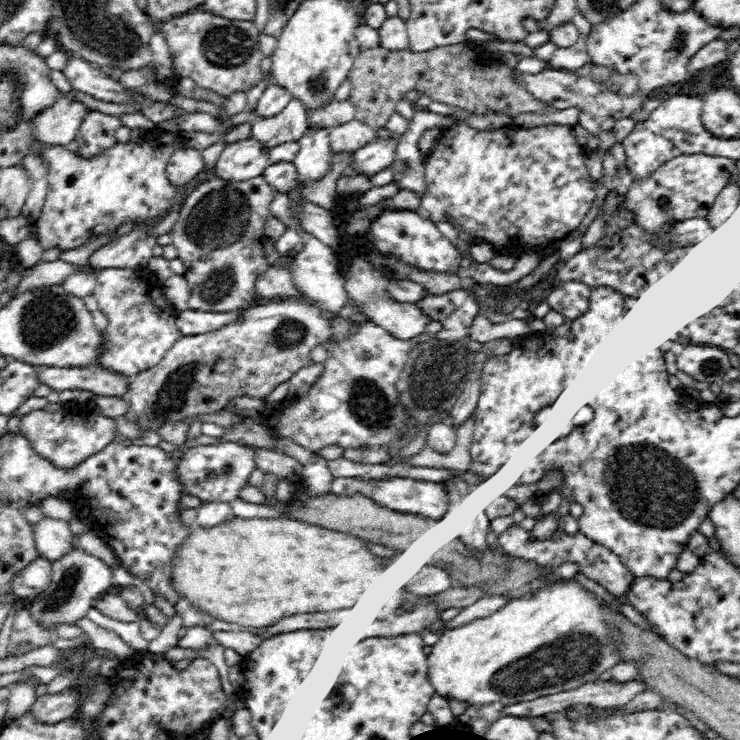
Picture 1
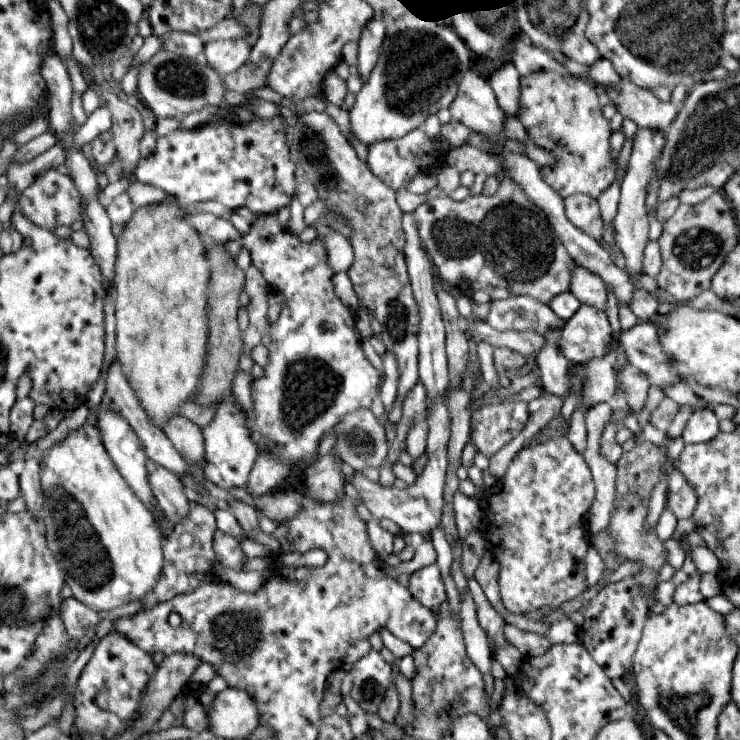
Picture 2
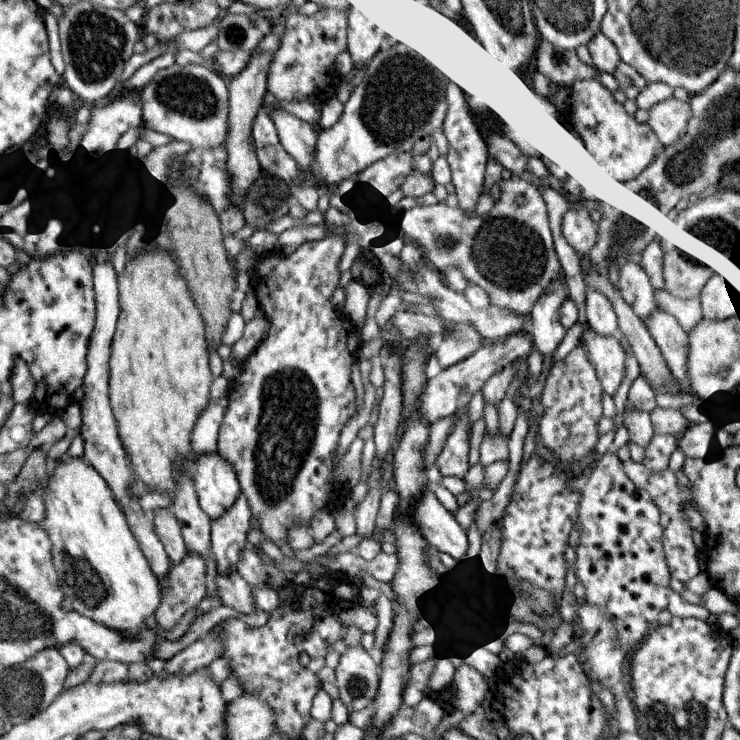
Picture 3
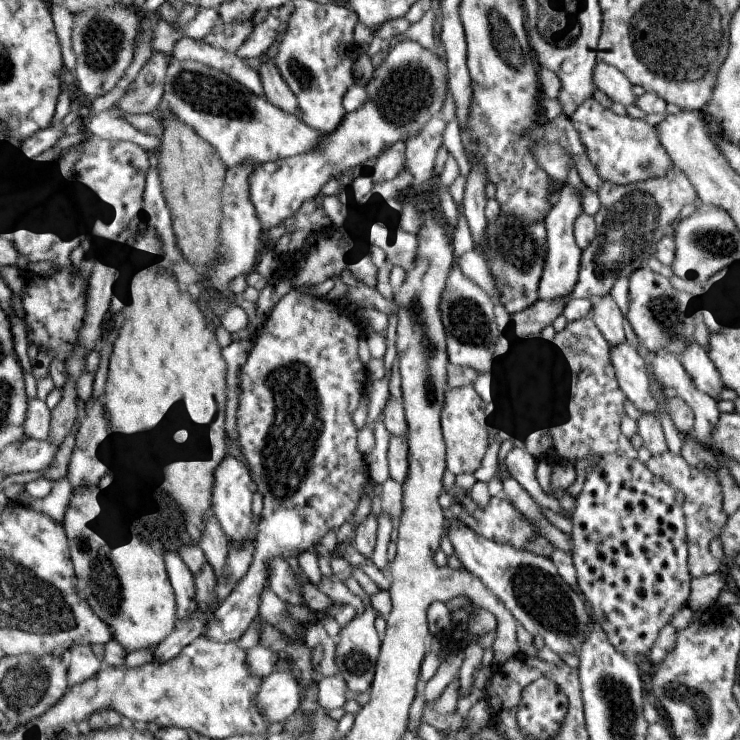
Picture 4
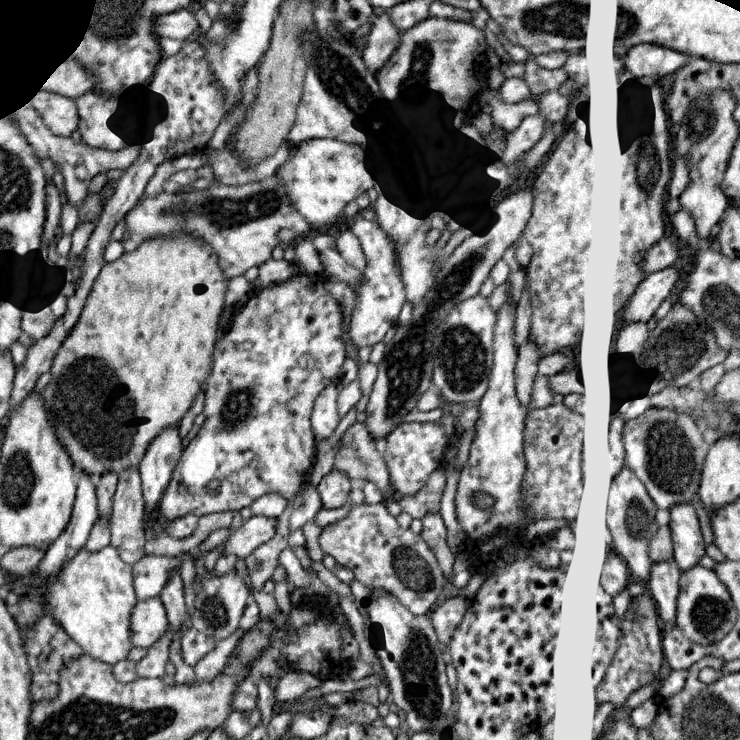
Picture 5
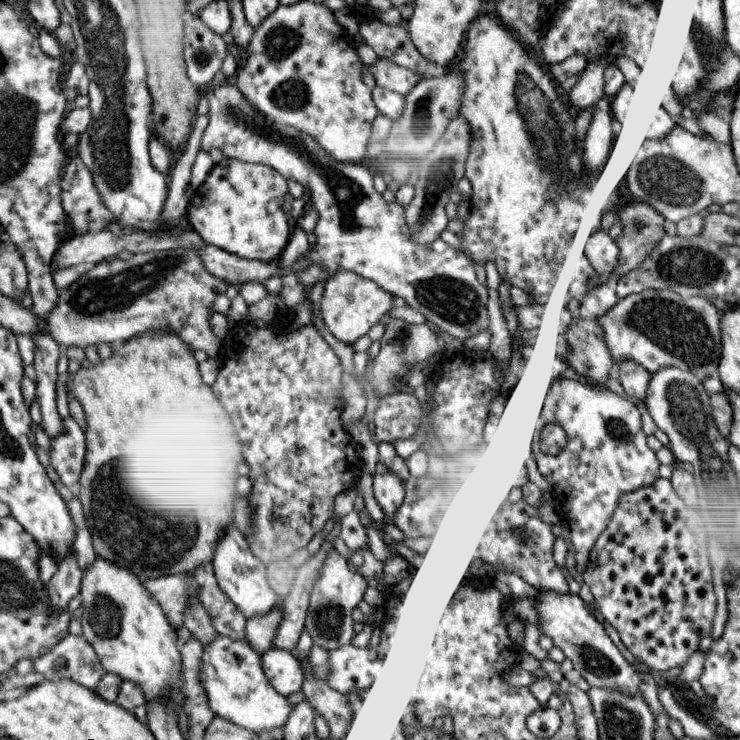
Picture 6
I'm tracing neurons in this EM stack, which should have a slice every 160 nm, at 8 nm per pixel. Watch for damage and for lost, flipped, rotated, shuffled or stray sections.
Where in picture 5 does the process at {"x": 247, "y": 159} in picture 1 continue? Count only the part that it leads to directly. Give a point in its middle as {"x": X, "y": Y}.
{"x": 614, "y": 456}

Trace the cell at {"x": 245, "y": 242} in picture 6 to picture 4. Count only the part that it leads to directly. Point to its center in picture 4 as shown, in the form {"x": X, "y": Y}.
{"x": 409, "y": 88}

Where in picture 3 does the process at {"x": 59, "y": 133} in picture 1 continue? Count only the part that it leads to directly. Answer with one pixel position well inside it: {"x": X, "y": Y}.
{"x": 667, "y": 120}

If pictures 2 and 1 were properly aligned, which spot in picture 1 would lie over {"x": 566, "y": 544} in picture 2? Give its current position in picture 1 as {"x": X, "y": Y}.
{"x": 522, "y": 155}

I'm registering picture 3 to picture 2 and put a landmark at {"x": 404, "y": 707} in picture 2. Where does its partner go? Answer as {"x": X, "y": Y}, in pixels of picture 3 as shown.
{"x": 397, "y": 717}

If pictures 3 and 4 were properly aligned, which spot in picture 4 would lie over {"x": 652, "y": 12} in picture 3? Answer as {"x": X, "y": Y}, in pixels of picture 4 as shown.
{"x": 644, "y": 22}

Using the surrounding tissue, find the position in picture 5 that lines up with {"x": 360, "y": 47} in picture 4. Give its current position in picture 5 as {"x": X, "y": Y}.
{"x": 482, "y": 72}

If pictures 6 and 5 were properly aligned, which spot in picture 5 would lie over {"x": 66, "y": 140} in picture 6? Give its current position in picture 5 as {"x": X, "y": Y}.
{"x": 179, "y": 40}

